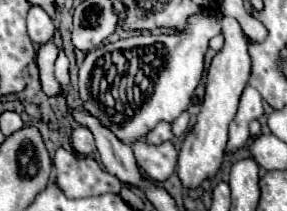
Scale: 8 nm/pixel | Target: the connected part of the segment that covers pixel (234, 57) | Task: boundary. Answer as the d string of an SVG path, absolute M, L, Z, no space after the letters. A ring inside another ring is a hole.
M225 16L221 32L225 36L225 46L211 60L211 66L207 70L207 88L203 98L203 108L197 116L195 126L185 136L181 152L179 152L177 176L185 190L199 188L205 180L215 178L215 174L219 172L221 160L225 156L225 146L227 146L227 128L229 128L229 122L235 118L241 92L247 86L249 74L251 74L251 58L247 52L249 40L245 38L239 22L235 18Z

